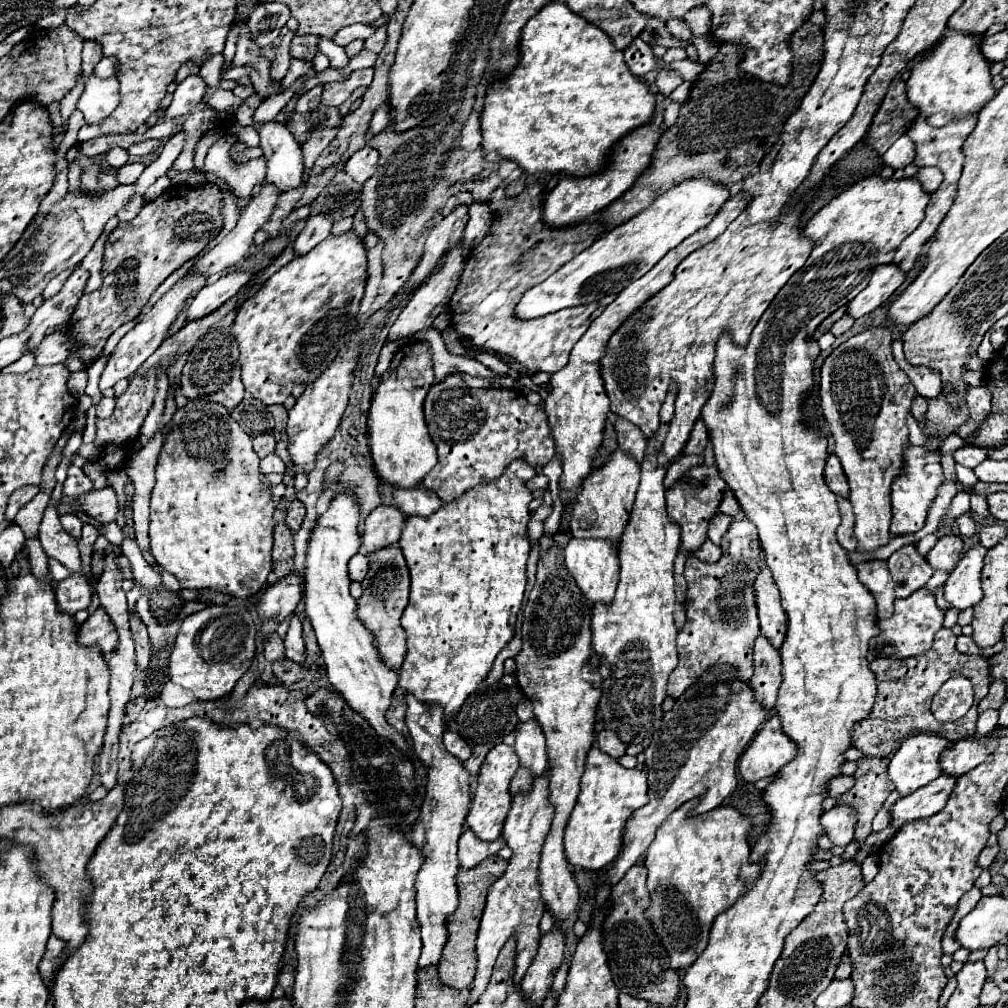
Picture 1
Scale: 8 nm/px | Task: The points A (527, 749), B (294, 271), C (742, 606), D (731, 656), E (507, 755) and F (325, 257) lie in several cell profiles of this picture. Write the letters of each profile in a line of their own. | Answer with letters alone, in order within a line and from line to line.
A
B F
C D
E

